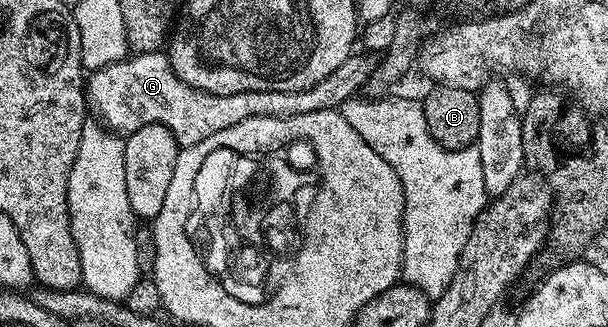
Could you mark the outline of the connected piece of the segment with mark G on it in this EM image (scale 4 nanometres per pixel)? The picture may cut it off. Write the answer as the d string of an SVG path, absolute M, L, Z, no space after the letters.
M162 50L141 52L92 70L85 83L85 94L90 106L103 114L102 122L116 133L130 133L145 125L160 123L171 130L180 148L192 147L205 141L205 137L213 137L213 133L221 133L221 129L249 121L249 117L297 117L321 109L336 110L346 99L362 92L371 72L377 67L370 54L359 54L353 53L338 69L333 69L325 81L317 81L317 85L309 89L218 95L181 81L171 67L170 58Z

